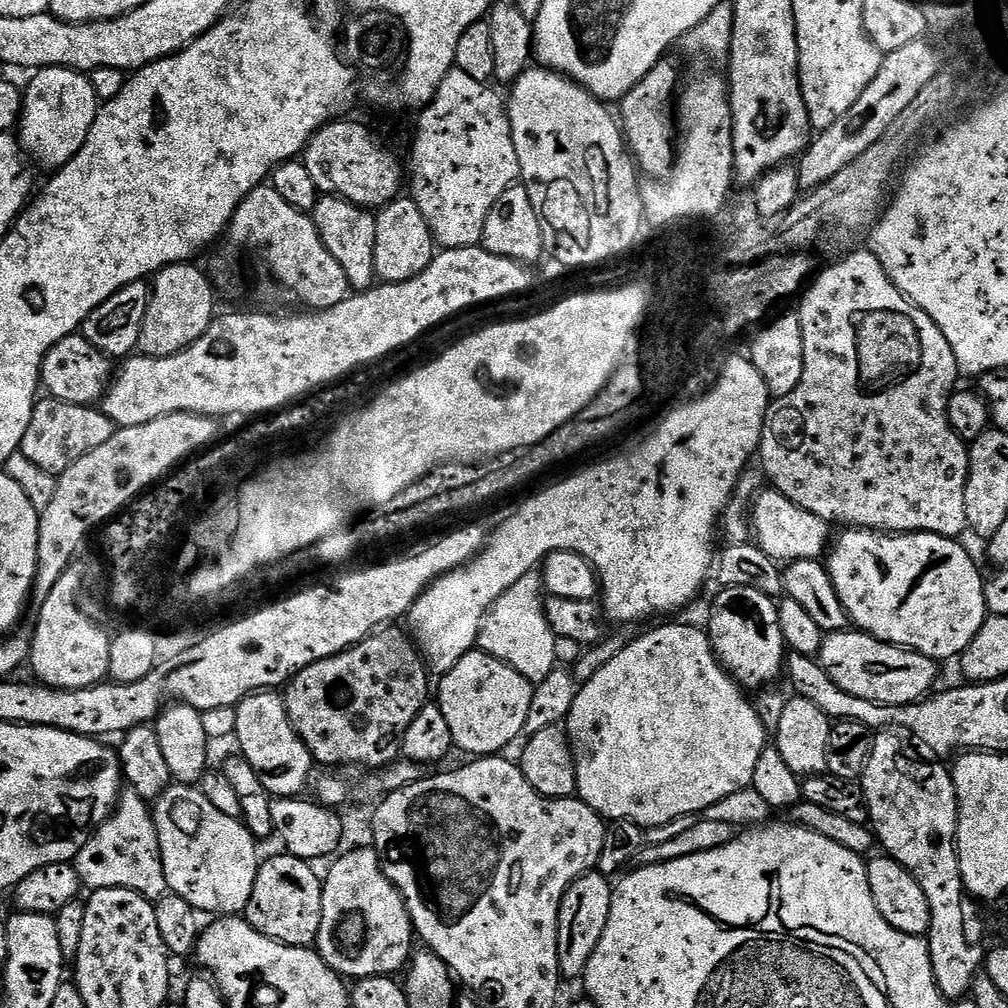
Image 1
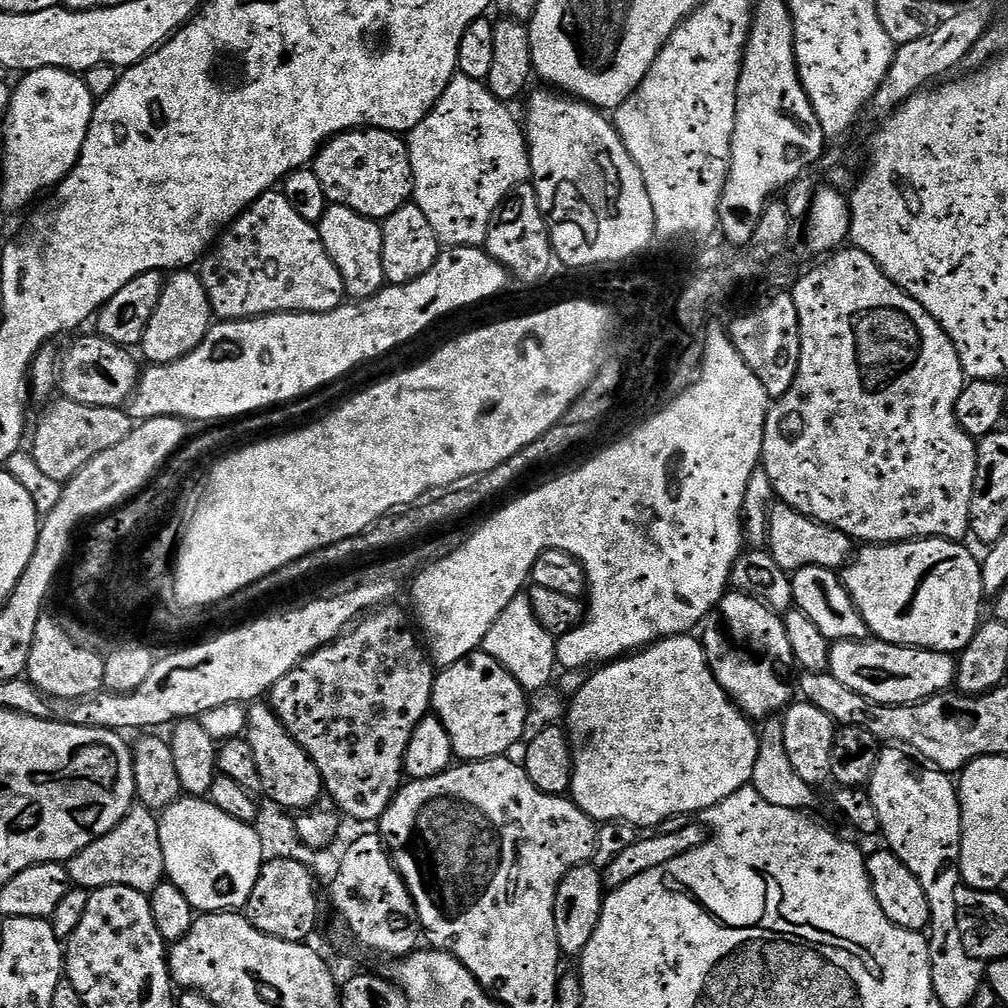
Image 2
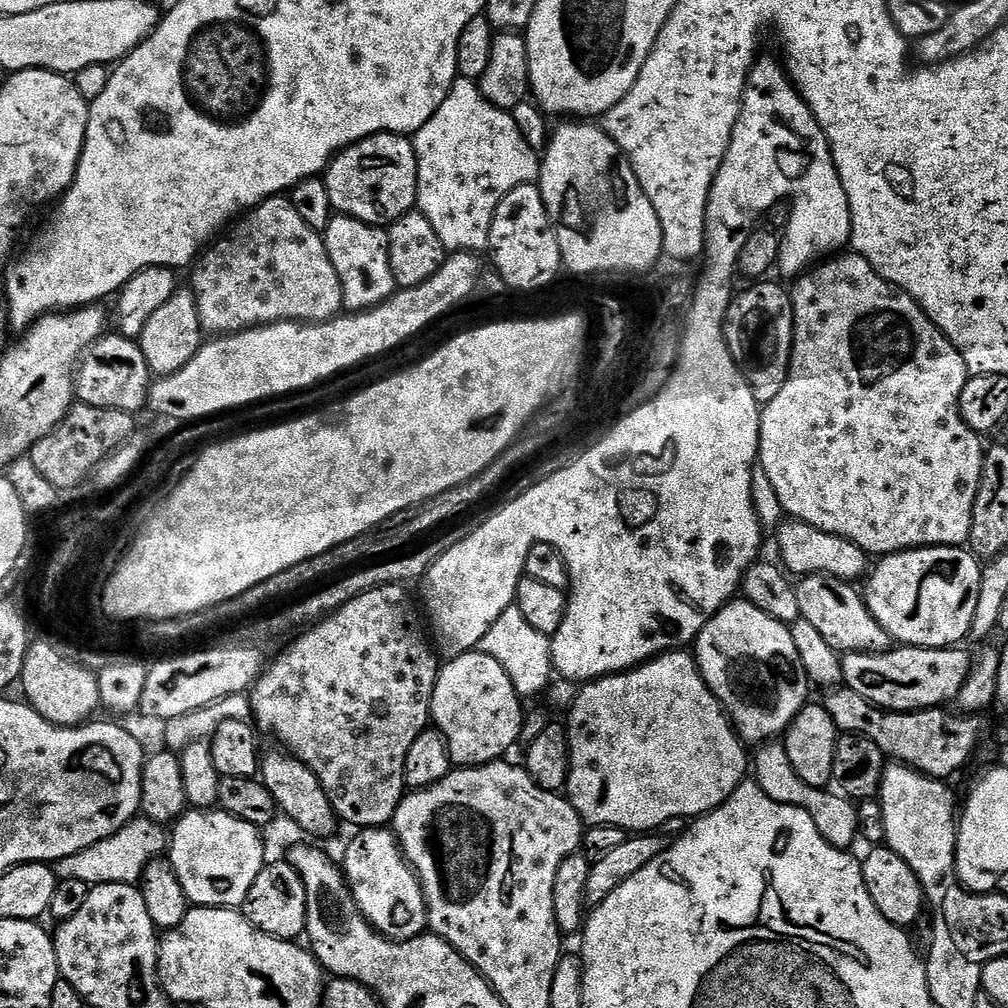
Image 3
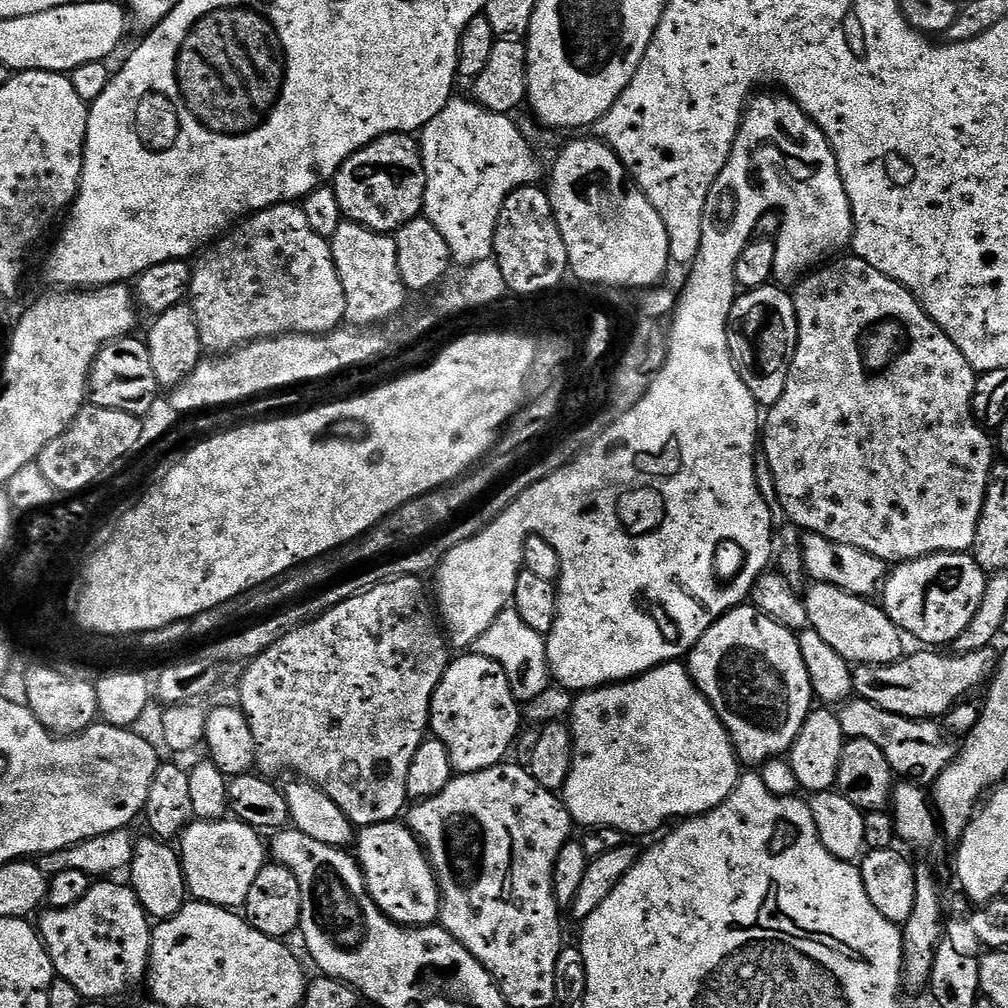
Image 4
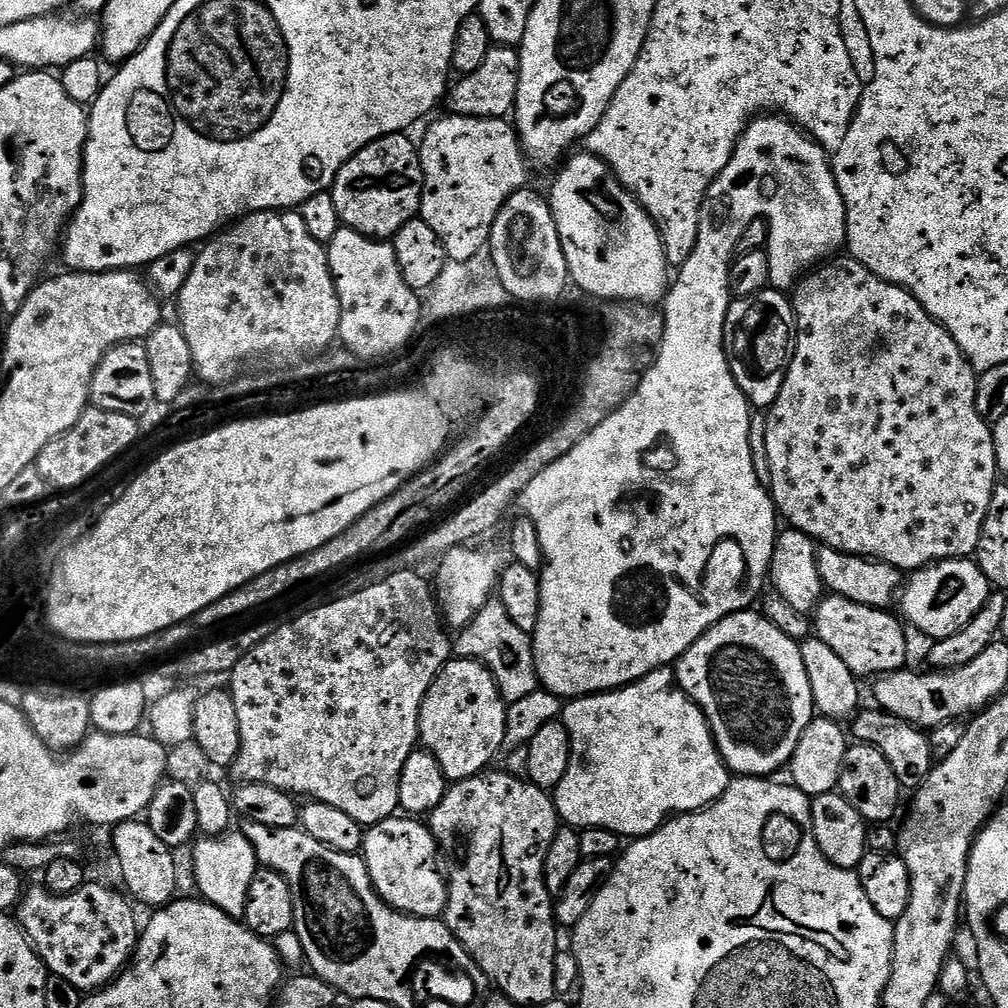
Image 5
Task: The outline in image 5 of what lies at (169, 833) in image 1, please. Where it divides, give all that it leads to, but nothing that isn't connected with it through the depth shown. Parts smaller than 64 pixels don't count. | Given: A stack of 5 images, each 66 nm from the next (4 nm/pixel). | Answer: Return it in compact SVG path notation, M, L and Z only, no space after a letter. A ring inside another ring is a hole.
M229 830L222 836L204 836L195 841L191 852L199 895L209 904L218 906L228 916L243 917L250 882L260 867L254 846L250 846L243 831Z

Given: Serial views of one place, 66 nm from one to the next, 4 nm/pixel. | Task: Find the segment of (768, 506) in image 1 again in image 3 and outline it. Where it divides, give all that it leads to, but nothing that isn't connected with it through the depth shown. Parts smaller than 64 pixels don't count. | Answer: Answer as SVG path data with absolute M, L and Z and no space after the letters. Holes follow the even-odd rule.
M789 519L787 522L781 523L774 538L776 538L777 546L780 547L779 563L785 573L796 578L833 576L839 580L856 582L856 579L859 581L870 568L870 556L865 549L859 548L854 542L850 542L838 534L826 534L801 520Z

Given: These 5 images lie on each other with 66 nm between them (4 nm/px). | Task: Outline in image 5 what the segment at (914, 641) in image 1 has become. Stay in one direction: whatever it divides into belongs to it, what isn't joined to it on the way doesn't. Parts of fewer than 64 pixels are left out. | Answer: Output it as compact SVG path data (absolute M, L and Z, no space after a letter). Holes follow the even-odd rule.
M975 559L937 560L927 568L917 568L907 577L898 597L899 615L922 635L929 636L929 641L945 640L972 621L974 614L986 606L989 595L988 579Z

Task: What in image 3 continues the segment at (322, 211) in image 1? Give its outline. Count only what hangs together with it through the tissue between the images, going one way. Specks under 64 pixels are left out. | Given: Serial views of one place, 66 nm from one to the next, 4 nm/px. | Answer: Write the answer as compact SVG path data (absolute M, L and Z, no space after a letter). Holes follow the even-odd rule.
M336 214L322 235L326 254L330 262L334 262L334 270L338 270L344 308L349 313L366 312L394 295L397 287L394 274L390 270L388 233L383 227L356 220L353 216Z

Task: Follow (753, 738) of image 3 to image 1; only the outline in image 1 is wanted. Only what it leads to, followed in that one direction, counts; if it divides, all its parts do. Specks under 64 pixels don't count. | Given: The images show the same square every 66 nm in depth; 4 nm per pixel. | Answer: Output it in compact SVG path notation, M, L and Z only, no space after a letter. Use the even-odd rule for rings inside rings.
M724 588L707 613L706 631L716 659L724 671L745 690L775 685L786 668L786 645L778 622L778 604L773 597L753 588Z

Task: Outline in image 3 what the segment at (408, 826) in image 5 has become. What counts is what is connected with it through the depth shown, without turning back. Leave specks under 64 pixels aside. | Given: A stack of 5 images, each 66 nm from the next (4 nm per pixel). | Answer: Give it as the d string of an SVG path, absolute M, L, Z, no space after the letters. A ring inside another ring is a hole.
M388 828L357 831L342 862L342 871L352 891L352 901L368 908L360 913L377 932L389 940L409 940L428 928L428 907L416 873L408 865L396 835Z

